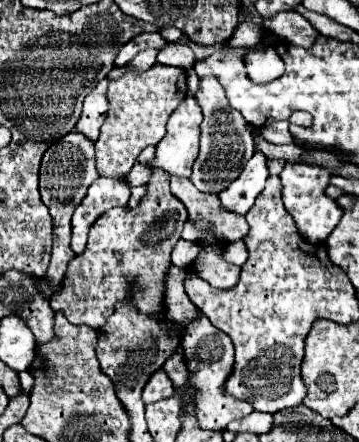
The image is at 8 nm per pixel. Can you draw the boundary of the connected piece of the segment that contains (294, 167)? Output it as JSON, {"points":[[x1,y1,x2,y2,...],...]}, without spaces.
{"points":[[298,161,298,163,288,163,282,173,280,173,280,181,282,181,282,203,286,207,286,211,292,215,294,225,298,227,298,233,302,239,306,239,308,243,322,243,332,229,338,225,338,221,342,219,342,207,326,195,326,187,330,185,330,177,334,177,336,173,326,171,320,165,310,165,306,161]]}

